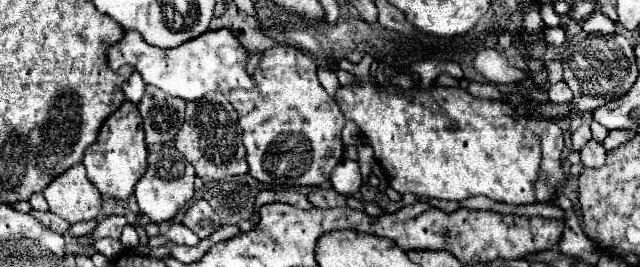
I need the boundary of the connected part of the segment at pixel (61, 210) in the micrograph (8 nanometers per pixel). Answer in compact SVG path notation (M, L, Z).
M82 163L52 179L42 195L48 201L50 211L68 223L92 221L98 217L102 207L102 197L94 183L86 177Z

